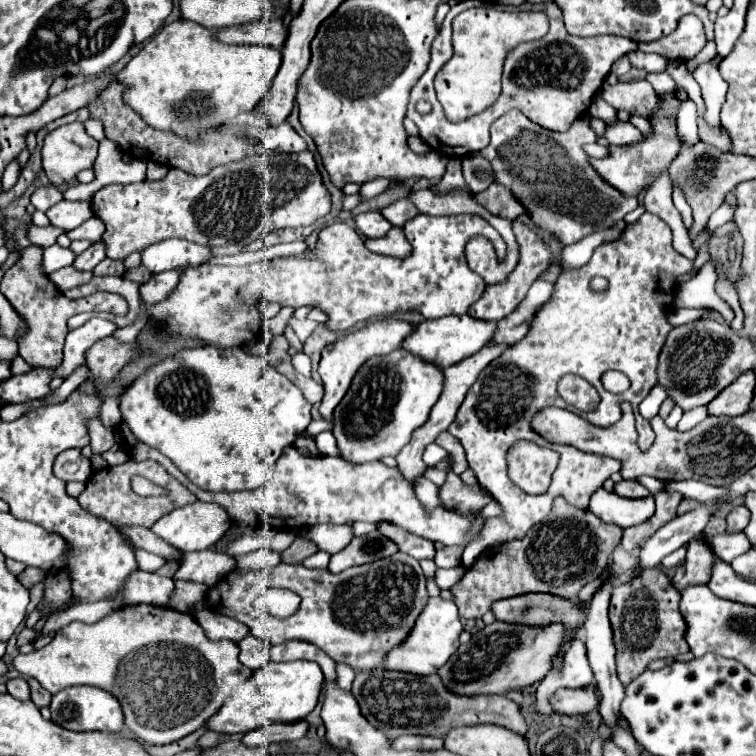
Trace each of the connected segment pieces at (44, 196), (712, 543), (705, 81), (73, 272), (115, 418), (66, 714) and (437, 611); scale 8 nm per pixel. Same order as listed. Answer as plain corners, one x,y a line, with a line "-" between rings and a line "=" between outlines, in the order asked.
42,186
32,194
30,200
36,206
36,210
46,212
50,206
54,206
56,202
62,200
62,192
56,186
=
704,534
704,540
708,548
712,548
712,554
720,560
734,560
736,556
744,554
750,548
750,542
744,534
=
710,62
700,64
694,70
694,80
700,84
702,88
702,100
704,100
704,120
710,128
720,126
720,108
724,104
724,96
728,90
728,84
722,80
718,68
=
68,266
68,268
60,268
60,270
52,272
48,278
50,278
62,292
66,292
66,290
70,290
70,288
76,288
76,286
86,284
88,280
92,280
92,276
94,276
92,272
80,272
78,268
=
112,398
104,400
100,420
102,420
102,424
104,424
106,428
116,428
116,426
120,424
120,410
118,410
118,404
114,404
=
72,686
64,688
52,696
52,722
66,730
102,730
102,732
120,732
124,730
124,712
120,702
110,692
92,686
=
430,598
422,614
418,616
412,632
408,632
406,640
400,642
396,648
390,648
388,656
382,662
382,670
398,670
398,672
412,672
418,676
436,674
440,666
448,662
448,658
458,650
458,636
462,632
462,624
458,618
458,608
454,602
444,598

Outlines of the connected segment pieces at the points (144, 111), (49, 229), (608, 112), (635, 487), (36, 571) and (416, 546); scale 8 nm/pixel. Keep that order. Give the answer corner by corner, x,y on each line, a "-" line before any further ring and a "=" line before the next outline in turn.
176,20
166,24
128,64
116,74
116,80
124,84
124,102
142,116
142,120
156,128
178,134
182,140
196,142
210,128
218,128
240,112
254,110
268,92
276,72
280,68
278,50
268,46
232,46
214,38
214,34
192,20
=
32,222
28,224
28,240
40,248
46,248
48,244
54,244
57,241
58,236
62,234
60,228
56,226
34,226
=
599,96
593,100
588,112
589,111
593,117
602,119
606,123
611,123
617,120
617,110
602,100
=
620,480
620,482
614,486
614,492
616,492
618,496
624,496
624,498
644,498
644,496
650,494
650,492
648,492
642,484
638,484
636,480
=
26,568
26,570
18,576
18,580
20,580
26,588
32,588
34,584
42,582
42,580
44,580
44,576
46,576
46,572
44,572
44,570
40,570
40,568
=
382,520
382,522
376,522
376,528
384,536
392,538
396,542
399,551
414,556
416,560
434,560
436,549
431,541
412,534
410,530
402,528
402,526
394,524
394,522
384,522

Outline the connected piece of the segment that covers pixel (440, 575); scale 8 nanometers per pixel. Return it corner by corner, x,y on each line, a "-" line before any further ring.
456,566
456,568
448,568
448,570
436,570
436,584
440,590
450,590
462,576
464,576
466,568
464,566

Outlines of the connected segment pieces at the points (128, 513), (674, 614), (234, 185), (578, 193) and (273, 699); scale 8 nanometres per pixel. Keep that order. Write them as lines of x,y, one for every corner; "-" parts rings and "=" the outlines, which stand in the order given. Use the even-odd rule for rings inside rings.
128,460
122,466
110,466
110,468
102,468
98,472
94,472
88,482
84,492
78,496
78,502
82,508
86,508
88,512
106,518
108,522
112,522
114,526
120,524
138,524
138,526
146,526
150,528
158,518
162,518
164,514
170,514
172,510
192,504
196,502
196,496
192,492
188,492
188,488
184,488
184,484
180,484
178,480
168,474
164,468
154,460
144,460
144,462
132,462
-
134,474
140,474
141,477
147,479
157,479
161,481
161,486
167,490
166,496
138,496
132,488
130,488
130,478
=
660,568
644,570
636,580
632,580
632,584
614,586
610,600
610,624
618,648
618,678
624,686
640,676
640,672
646,670
648,662
688,652
684,640
684,618
678,604
680,592
672,586
670,578
=
310,152
280,154
280,156
250,156
240,162
212,168
204,176
192,176
178,168
170,168
164,180
136,182
136,184
110,184
98,190
92,198
94,214
106,224
104,242
106,256
112,260
124,260
136,250
144,250
154,242
166,238
182,238
196,244
226,246
226,244
250,244
266,232
274,232
286,226
310,226
318,218
326,216
332,208
332,196
322,182
322,174
=
512,110
492,124
492,140
482,150
482,156
492,164
494,182
504,184
508,190
512,190
516,200
520,200
520,204
528,208
526,214
532,218
532,222
540,230
552,234
560,244
568,246
582,240
588,234
614,226
638,206
636,198
616,192
616,188
600,180
600,174
594,172
590,164
590,156
582,148
592,142
596,142
594,132
588,128
588,124
582,118
578,118
568,132
548,132
546,128
532,124
532,120
528,120
520,110
=
272,662
256,670
252,678
238,686
238,690
222,704
222,708
206,722
206,726
220,734
246,734
250,730
274,724
304,720
318,704
320,684
324,674
316,662

